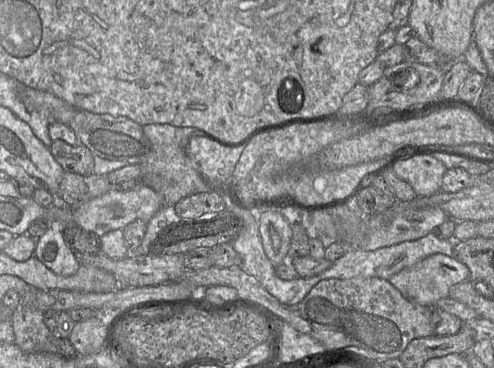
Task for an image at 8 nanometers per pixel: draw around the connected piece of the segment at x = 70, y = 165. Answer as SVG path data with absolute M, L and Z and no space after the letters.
M54 140L49 149L65 172L73 172L79 175L93 174L93 154L84 145L72 146L63 140Z

